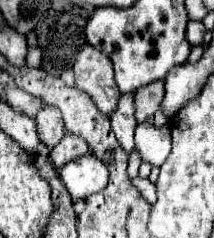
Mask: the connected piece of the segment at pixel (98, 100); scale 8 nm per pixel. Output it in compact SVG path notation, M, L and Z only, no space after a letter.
M84 45L76 57L74 75L76 87L86 91L104 115L110 115L116 109L120 91L106 53L94 49L92 45Z

